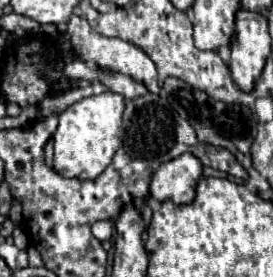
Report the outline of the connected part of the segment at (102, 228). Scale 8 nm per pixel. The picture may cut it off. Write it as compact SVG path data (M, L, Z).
M100 220L92 226L92 234L98 238L98 240L110 240L114 232L114 224L112 222L106 222L106 220Z

